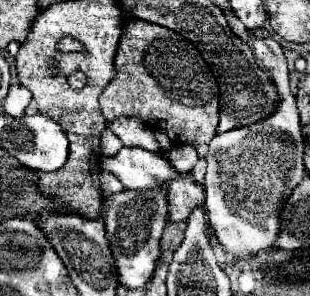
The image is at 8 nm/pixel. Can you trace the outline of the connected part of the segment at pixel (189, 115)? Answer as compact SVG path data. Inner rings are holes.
M130 18L124 24L120 46L114 58L114 68L116 68L116 78L104 88L100 96L100 110L106 122L114 122L114 118L120 116L136 116L142 118L142 122L146 122L150 128L166 130L174 144L194 146L200 158L208 154L208 144L216 136L216 126L220 118L220 94L216 78L212 76L208 64L204 62L204 58L200 56L200 52L194 48L192 42L188 42L184 36L180 36L170 28Z

